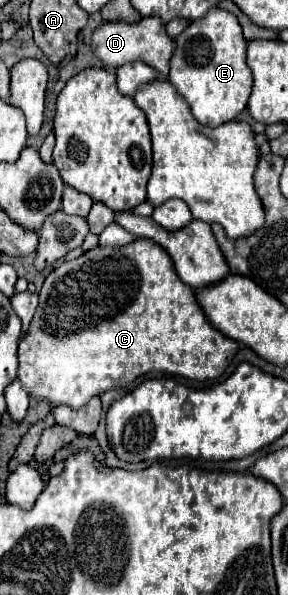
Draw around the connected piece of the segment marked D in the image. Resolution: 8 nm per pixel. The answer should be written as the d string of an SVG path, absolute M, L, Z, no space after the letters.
M157 16L141 18L135 24L127 22L103 22L95 28L93 40L91 40L95 56L103 62L105 68L119 68L127 62L145 62L159 74L167 76L169 72L169 58L173 54L173 42L165 34L165 26Z

